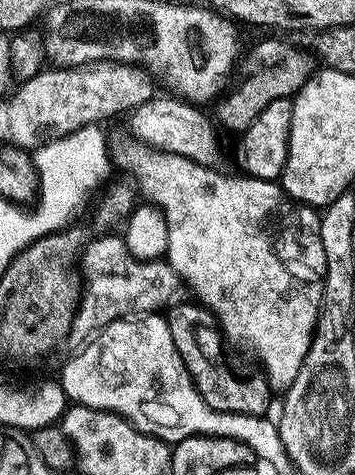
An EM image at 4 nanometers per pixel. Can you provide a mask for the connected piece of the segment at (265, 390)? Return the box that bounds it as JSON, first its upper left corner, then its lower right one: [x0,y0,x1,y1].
[168,305,272,415]

